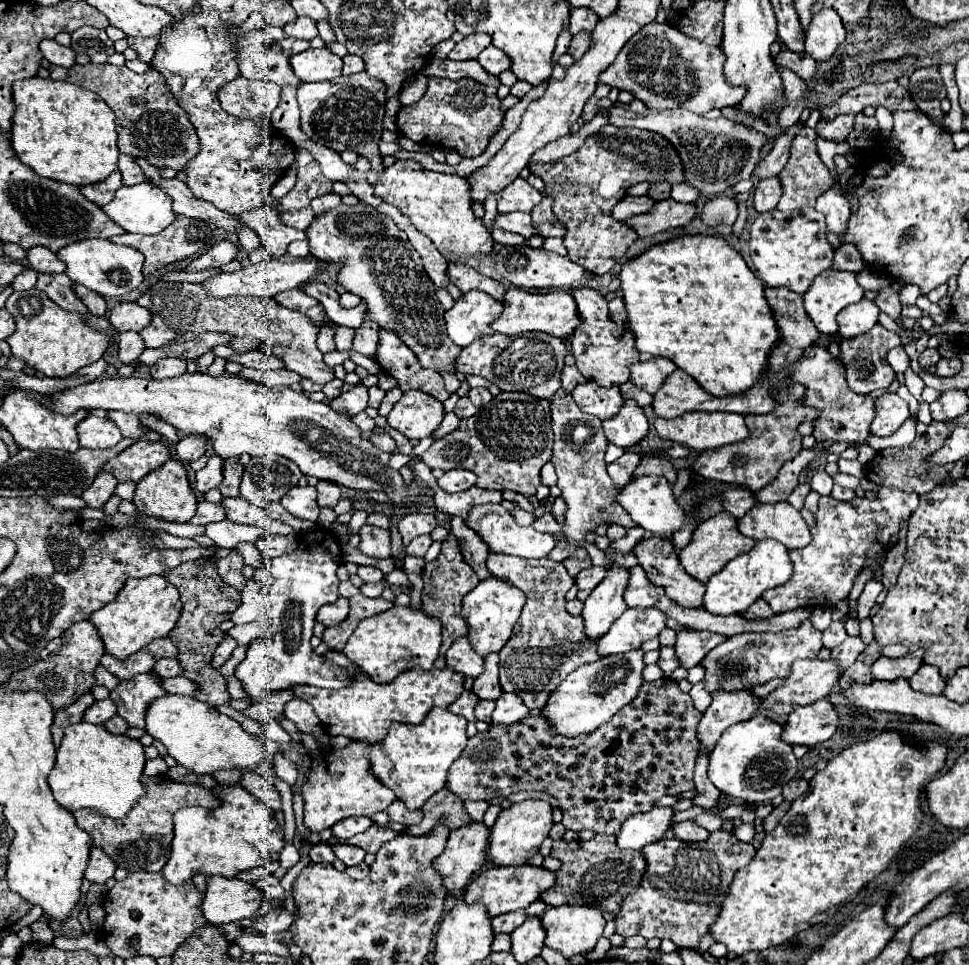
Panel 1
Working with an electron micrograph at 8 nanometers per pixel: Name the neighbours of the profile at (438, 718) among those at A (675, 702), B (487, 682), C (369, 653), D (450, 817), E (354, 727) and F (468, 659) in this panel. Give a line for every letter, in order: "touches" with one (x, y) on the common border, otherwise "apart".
A: touches (453, 763)
B: apart
C: apart
D: touches (432, 796)
E: touches (408, 723)
F: apart

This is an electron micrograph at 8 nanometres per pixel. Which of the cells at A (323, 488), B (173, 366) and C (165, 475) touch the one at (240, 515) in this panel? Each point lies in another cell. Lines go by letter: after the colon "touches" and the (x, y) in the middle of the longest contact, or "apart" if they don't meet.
A: apart
B: apart
C: apart

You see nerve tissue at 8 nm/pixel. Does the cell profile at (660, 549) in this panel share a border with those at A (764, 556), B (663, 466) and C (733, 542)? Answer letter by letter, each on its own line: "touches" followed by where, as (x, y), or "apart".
A: touches (703, 596)
B: apart
C: touches (686, 572)

